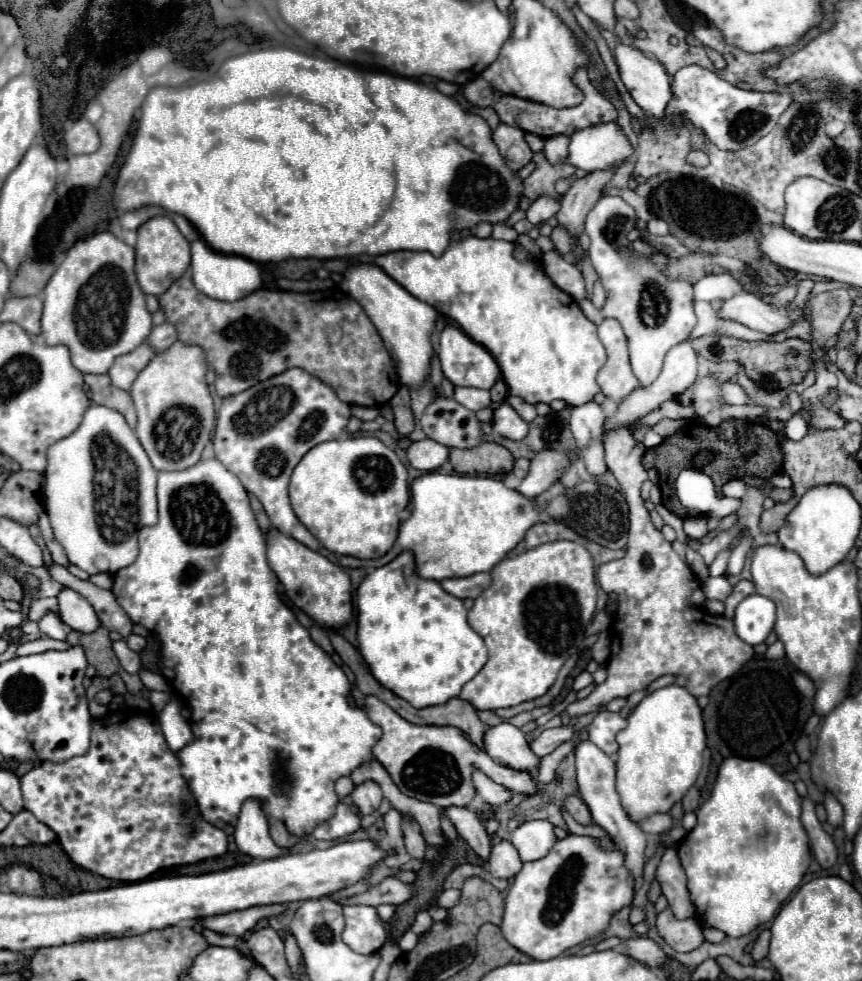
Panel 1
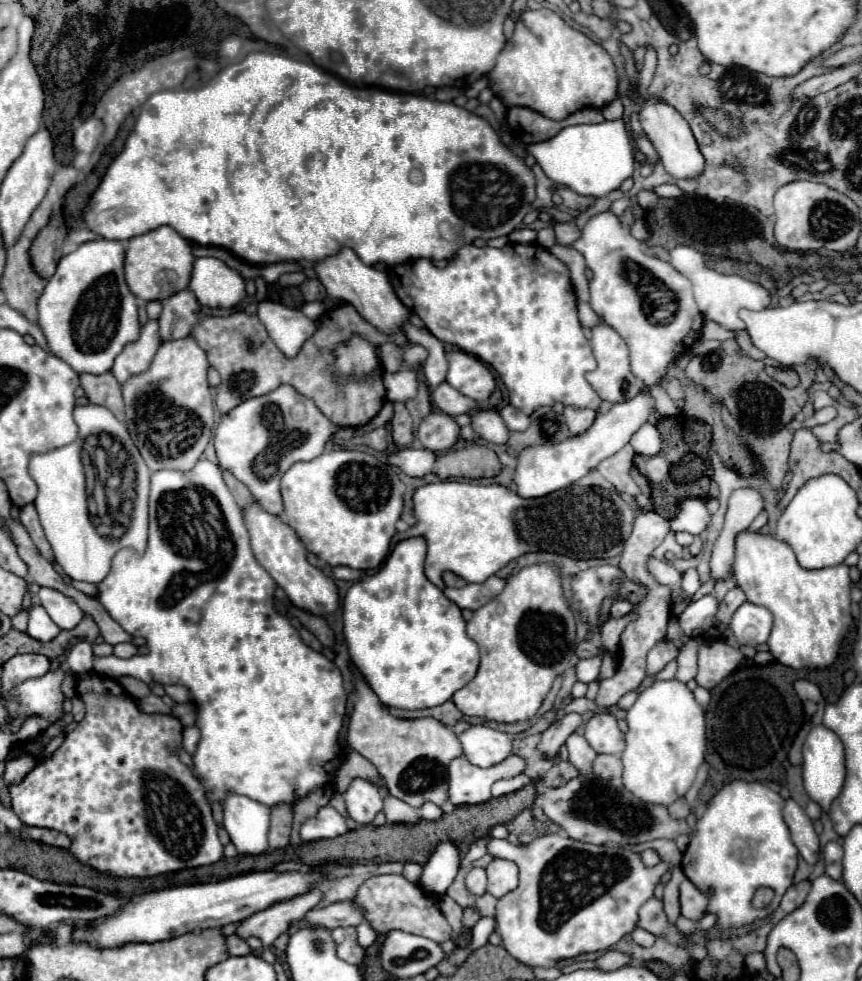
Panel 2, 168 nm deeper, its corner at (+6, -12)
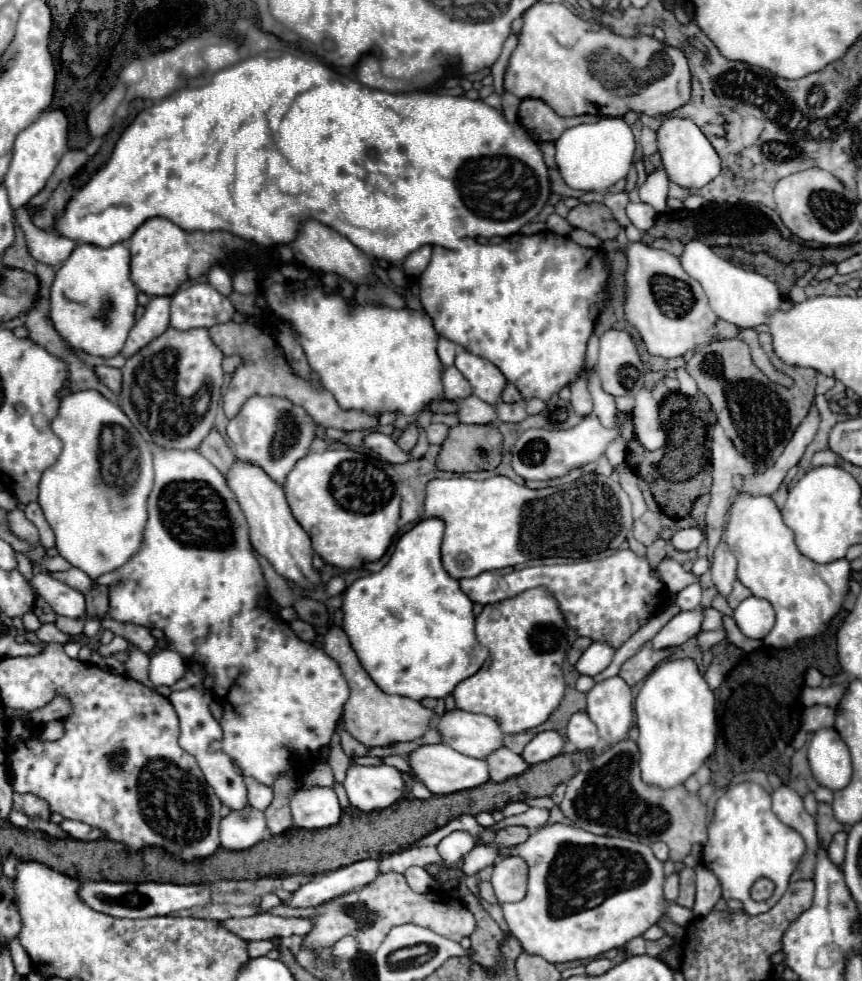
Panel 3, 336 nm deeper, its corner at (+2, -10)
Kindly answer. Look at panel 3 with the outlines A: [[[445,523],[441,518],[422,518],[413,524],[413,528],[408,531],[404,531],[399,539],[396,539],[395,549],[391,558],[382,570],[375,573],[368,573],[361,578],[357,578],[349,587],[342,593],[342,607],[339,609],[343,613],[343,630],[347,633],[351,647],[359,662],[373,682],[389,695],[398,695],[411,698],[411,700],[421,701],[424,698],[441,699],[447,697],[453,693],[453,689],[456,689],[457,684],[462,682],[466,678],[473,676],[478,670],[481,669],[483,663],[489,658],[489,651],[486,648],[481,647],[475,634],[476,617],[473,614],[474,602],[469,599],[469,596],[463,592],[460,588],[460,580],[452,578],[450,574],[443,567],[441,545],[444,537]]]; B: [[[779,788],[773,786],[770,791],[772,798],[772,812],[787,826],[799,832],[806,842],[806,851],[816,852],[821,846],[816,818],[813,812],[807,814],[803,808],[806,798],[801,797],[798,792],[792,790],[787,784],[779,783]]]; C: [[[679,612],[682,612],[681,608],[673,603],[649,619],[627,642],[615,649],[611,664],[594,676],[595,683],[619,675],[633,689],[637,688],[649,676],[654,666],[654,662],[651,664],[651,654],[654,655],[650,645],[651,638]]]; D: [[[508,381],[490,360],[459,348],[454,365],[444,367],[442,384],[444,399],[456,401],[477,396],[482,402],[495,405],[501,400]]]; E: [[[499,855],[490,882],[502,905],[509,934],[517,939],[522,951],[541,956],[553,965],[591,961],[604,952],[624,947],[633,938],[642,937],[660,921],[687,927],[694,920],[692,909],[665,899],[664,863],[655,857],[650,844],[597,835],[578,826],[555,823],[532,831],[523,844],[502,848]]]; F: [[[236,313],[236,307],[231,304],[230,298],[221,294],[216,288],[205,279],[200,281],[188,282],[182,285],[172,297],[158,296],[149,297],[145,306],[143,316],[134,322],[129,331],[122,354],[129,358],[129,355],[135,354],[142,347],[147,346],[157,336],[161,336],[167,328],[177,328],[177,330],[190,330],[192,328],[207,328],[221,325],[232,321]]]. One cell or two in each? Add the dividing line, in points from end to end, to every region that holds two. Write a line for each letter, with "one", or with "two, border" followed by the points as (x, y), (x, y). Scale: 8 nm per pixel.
A: one
B: one
C: two, border (649, 642), (647, 641), (620, 666), (618, 674)
D: two, border (453, 365), (468, 381), (472, 394)
E: two, border (500, 857), (518, 855), (527, 864), (525, 895), (518, 901), (505, 902), (502, 905)
F: two, border (172, 297), (169, 305), (170, 326)

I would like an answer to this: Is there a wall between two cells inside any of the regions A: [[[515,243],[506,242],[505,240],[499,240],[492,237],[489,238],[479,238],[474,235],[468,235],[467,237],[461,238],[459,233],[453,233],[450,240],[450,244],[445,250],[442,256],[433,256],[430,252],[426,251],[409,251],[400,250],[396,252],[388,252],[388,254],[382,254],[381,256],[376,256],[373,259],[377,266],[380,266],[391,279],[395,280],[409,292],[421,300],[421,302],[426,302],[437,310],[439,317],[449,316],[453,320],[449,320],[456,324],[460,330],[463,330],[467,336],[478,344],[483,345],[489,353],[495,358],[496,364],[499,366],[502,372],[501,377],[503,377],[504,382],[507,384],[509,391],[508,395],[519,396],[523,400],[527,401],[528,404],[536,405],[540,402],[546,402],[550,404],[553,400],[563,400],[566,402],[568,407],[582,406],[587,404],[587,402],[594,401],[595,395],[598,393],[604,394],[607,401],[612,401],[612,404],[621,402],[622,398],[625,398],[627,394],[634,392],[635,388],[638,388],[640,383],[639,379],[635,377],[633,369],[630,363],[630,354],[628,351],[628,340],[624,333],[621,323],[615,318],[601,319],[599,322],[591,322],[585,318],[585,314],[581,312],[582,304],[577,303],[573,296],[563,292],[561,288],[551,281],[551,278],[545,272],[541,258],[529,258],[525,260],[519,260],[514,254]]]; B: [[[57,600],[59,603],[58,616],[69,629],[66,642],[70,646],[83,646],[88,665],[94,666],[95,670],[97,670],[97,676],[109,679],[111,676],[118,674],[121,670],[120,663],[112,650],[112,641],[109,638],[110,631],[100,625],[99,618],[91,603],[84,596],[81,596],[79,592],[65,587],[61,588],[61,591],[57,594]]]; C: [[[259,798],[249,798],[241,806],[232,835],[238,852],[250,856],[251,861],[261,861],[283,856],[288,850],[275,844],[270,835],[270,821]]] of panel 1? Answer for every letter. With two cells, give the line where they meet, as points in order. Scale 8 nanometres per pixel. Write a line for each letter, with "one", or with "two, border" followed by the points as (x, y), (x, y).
A: two, border (597, 322), (597, 336), (606, 353), (606, 359), (595, 377), (601, 392)
B: two, border (99, 624), (93, 631), (89, 632), (72, 628), (69, 630)
C: one

